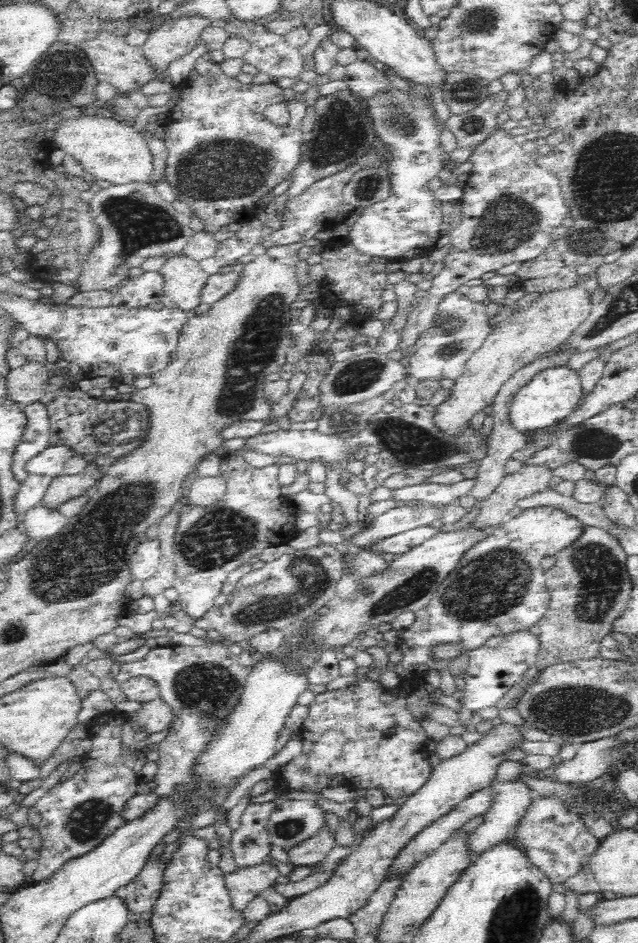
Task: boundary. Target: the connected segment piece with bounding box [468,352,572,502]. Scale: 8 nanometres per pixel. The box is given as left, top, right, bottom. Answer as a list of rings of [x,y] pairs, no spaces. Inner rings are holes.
[[[558,352],[550,358],[540,358],[540,360],[534,360],[530,364],[519,368],[514,374],[510,375],[510,378],[500,387],[496,398],[493,400],[493,410],[492,410],[492,432],[490,432],[490,438],[487,442],[487,455],[486,458],[482,459],[480,466],[476,468],[477,474],[475,476],[475,483],[469,490],[468,494],[474,497],[476,500],[482,502],[489,494],[492,494],[496,487],[502,482],[502,479],[507,475],[504,471],[504,466],[506,462],[511,459],[512,454],[518,450],[522,450],[527,442],[523,435],[513,426],[512,419],[510,419],[510,406],[512,406],[512,400],[518,390],[522,386],[526,386],[527,382],[539,371],[544,370],[546,367],[551,366],[562,366],[568,362],[568,359],[572,354],[564,354],[563,352]]]

